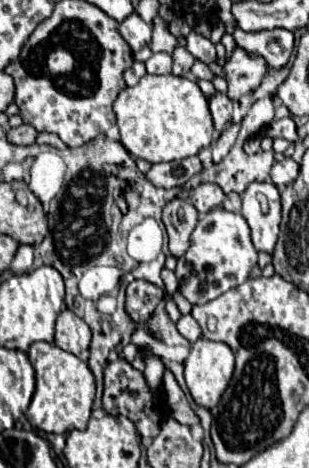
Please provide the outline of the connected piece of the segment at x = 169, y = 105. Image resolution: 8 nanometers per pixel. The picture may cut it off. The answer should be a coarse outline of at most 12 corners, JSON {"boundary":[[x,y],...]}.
{"boundary":[[145,75],[113,111],[149,163],[197,155],[213,121],[197,81]]}

